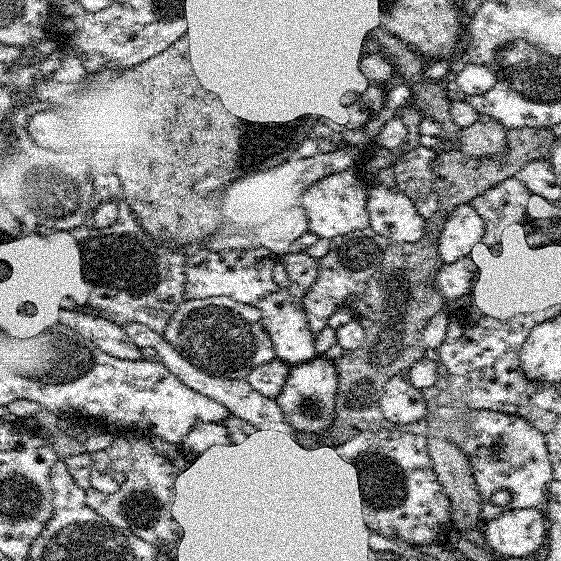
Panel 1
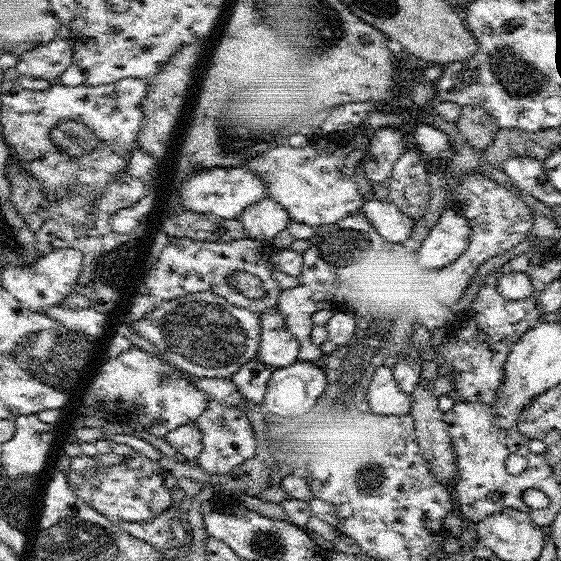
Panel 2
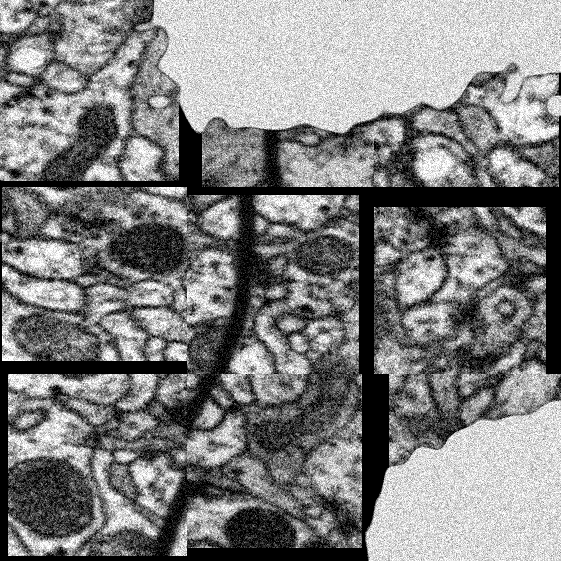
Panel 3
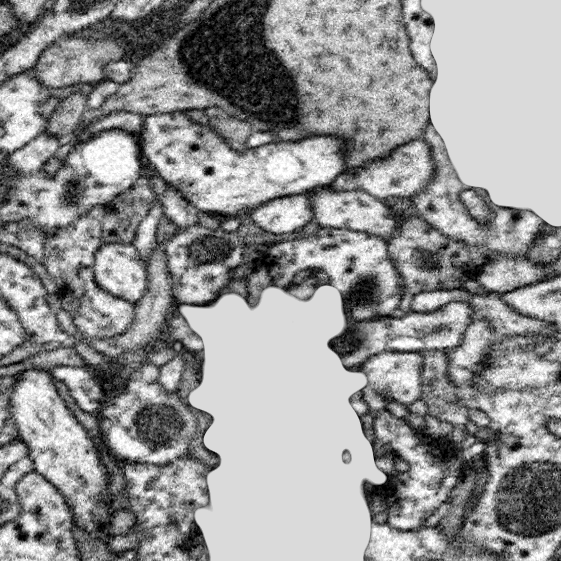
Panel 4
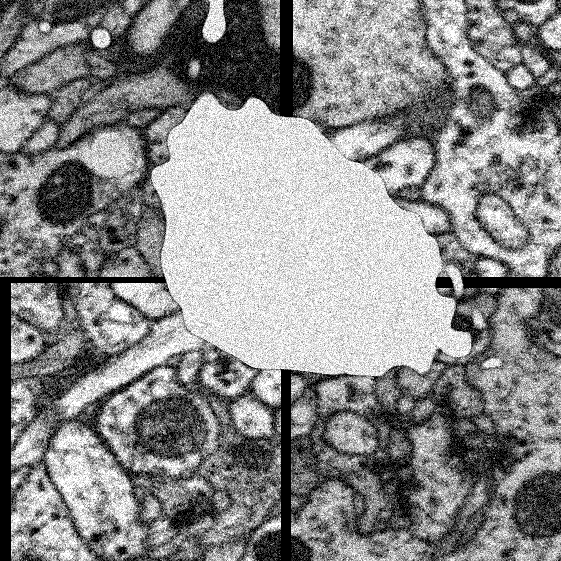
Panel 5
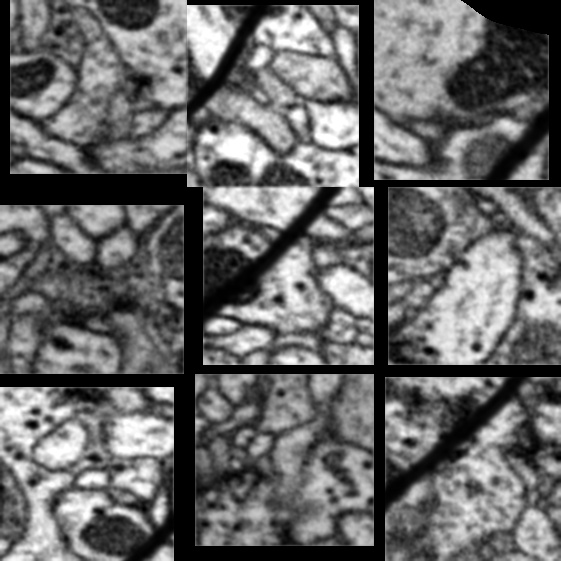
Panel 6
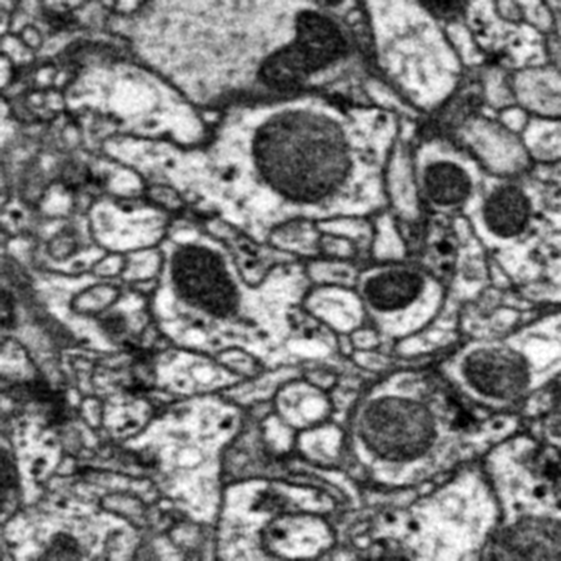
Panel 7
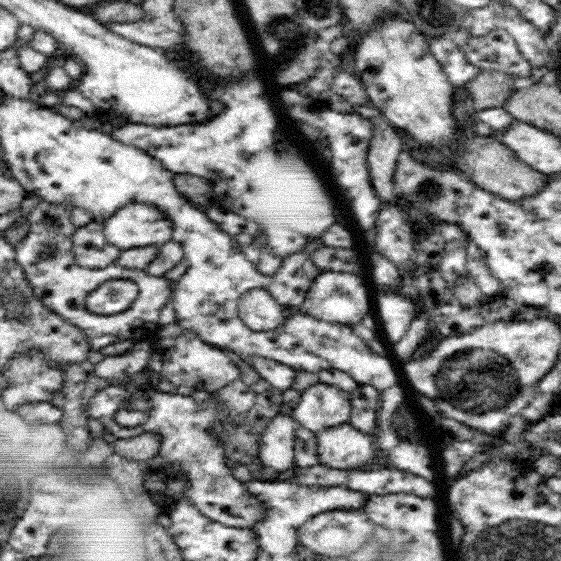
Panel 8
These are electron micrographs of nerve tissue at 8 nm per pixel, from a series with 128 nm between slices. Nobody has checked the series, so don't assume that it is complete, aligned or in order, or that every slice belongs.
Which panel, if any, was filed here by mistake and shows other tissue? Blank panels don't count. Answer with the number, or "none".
none

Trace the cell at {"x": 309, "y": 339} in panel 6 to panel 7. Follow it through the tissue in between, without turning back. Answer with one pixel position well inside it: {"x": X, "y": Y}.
{"x": 251, "y": 392}

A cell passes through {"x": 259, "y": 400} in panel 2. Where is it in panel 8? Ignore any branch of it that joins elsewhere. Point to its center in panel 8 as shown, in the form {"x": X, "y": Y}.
{"x": 277, "y": 444}

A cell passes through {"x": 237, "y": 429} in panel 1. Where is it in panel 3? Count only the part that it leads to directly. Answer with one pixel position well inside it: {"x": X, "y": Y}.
{"x": 207, "y": 449}

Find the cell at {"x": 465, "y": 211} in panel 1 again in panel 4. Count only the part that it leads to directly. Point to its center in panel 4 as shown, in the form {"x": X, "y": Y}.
{"x": 118, "y": 270}

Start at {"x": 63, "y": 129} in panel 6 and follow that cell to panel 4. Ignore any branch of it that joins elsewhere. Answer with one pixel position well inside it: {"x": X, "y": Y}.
{"x": 68, "y": 255}

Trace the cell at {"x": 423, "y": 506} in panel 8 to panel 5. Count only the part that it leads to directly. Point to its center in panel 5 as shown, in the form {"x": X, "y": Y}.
{"x": 99, "y": 497}

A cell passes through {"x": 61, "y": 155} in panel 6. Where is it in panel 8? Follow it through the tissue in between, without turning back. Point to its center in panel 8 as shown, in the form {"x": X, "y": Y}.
{"x": 337, "y": 298}

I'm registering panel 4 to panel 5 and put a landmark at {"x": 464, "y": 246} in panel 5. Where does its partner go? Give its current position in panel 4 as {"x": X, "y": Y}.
{"x": 452, "y": 250}

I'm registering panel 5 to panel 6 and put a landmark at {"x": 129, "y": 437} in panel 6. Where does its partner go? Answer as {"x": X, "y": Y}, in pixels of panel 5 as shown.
{"x": 444, "y": 221}

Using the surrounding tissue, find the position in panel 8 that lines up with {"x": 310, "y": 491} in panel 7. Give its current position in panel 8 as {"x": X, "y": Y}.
{"x": 329, "y": 483}

